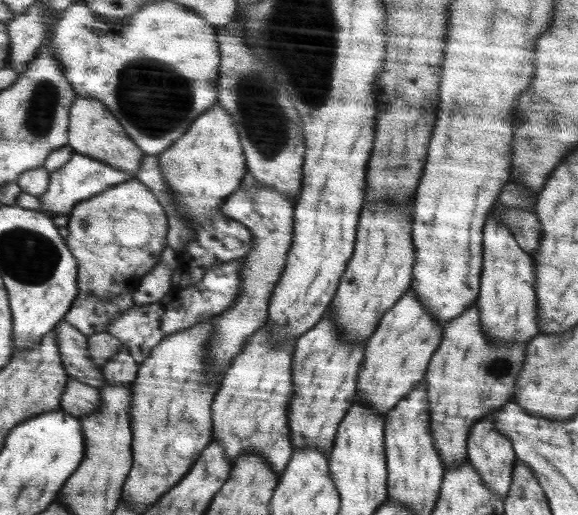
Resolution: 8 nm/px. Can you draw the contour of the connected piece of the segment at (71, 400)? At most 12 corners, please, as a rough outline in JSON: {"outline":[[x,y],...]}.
{"outline":[[70,378],[61,409],[82,419],[99,411],[101,392]]}

